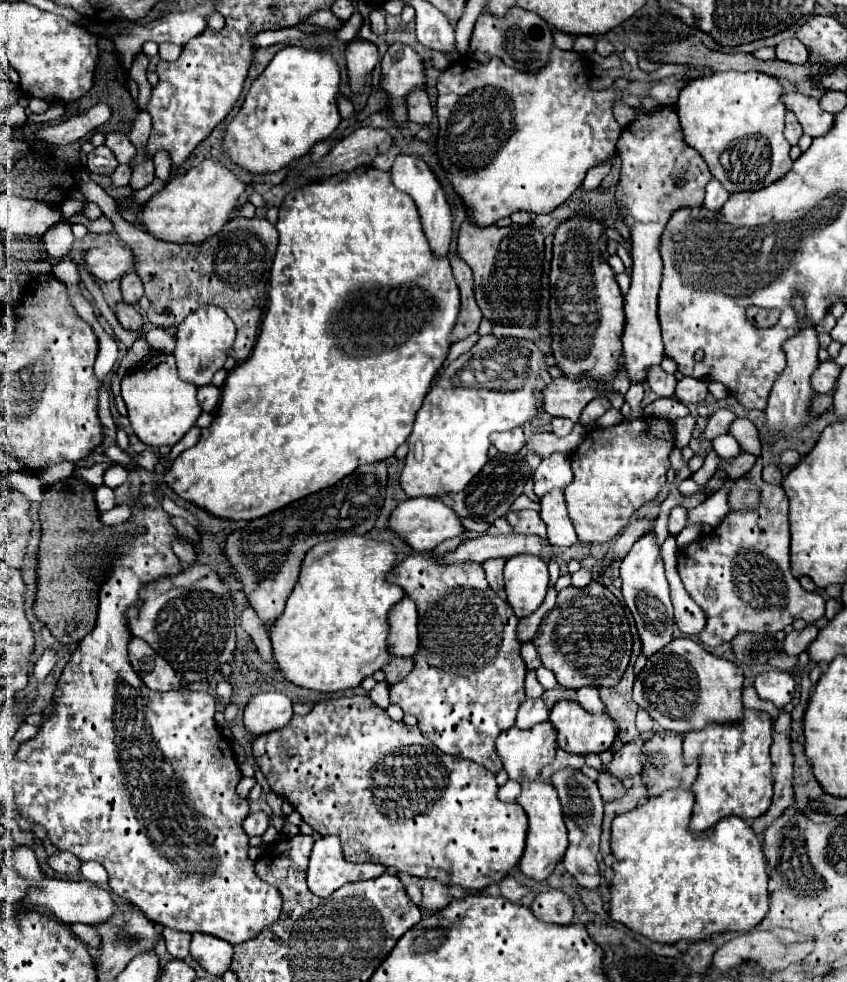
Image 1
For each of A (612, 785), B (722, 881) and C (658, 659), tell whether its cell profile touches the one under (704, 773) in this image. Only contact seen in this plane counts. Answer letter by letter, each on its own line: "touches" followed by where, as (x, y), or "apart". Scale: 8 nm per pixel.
A: apart
B: touches (714, 824)
C: touches (717, 722)

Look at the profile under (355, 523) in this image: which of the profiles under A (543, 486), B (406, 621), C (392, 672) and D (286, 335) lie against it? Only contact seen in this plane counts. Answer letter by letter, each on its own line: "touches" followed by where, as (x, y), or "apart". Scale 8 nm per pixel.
A: apart
B: apart
C: apart
D: touches (318, 490)

